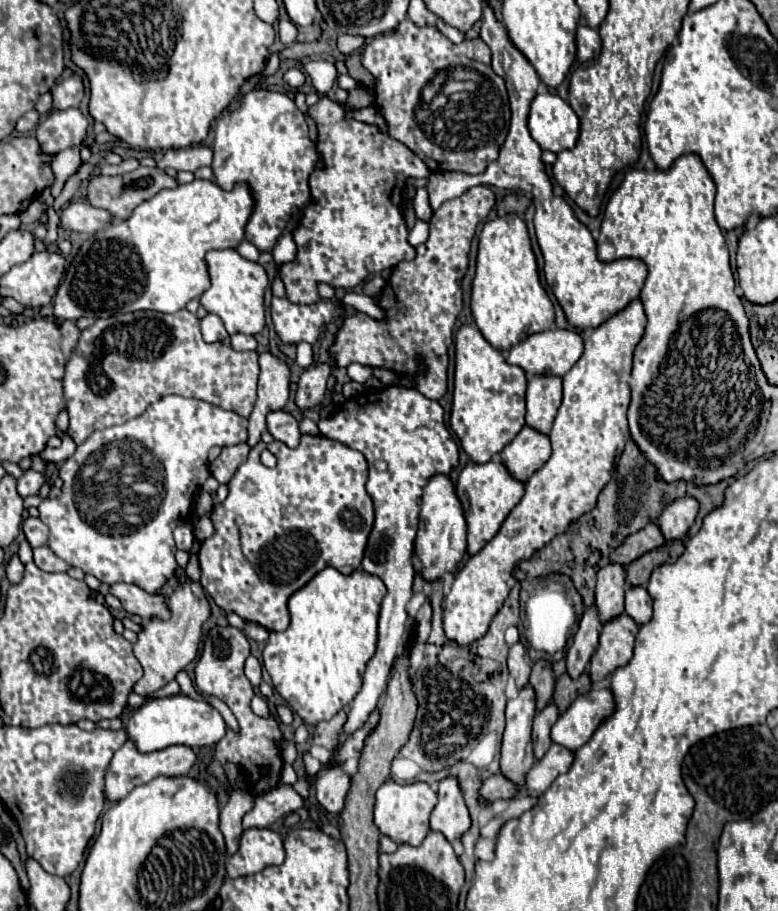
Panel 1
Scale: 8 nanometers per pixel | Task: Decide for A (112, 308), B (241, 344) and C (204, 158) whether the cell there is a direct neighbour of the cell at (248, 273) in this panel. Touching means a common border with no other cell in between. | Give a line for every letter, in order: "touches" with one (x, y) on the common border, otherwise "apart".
A: touches (207, 265)
B: touches (244, 333)
C: apart

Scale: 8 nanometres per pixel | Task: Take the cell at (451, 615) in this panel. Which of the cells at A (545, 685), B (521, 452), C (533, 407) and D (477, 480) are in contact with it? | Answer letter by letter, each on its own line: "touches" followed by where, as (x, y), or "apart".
A: apart
B: touches (545, 461)
C: touches (559, 406)
D: touches (501, 524)

